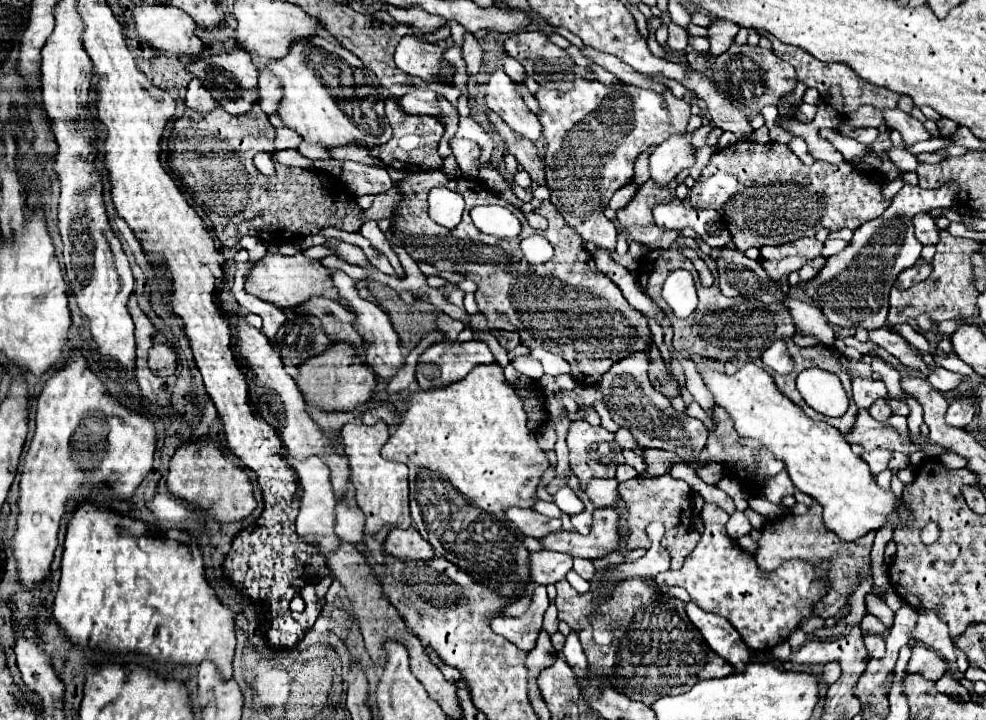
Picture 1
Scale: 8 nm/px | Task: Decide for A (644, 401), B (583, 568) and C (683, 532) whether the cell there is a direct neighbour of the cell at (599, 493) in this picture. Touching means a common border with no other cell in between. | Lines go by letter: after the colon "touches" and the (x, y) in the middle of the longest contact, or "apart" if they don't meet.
A: apart
B: apart
C: touches (618, 493)

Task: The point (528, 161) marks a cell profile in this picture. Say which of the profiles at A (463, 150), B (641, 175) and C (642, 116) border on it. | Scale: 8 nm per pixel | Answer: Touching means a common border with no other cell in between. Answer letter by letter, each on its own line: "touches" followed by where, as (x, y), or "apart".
A: apart
B: apart
C: touches (544, 171)

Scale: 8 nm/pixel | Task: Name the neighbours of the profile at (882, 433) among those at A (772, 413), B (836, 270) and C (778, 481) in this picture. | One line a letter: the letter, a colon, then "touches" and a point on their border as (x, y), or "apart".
A: touches (844, 438)
B: apart
C: apart

